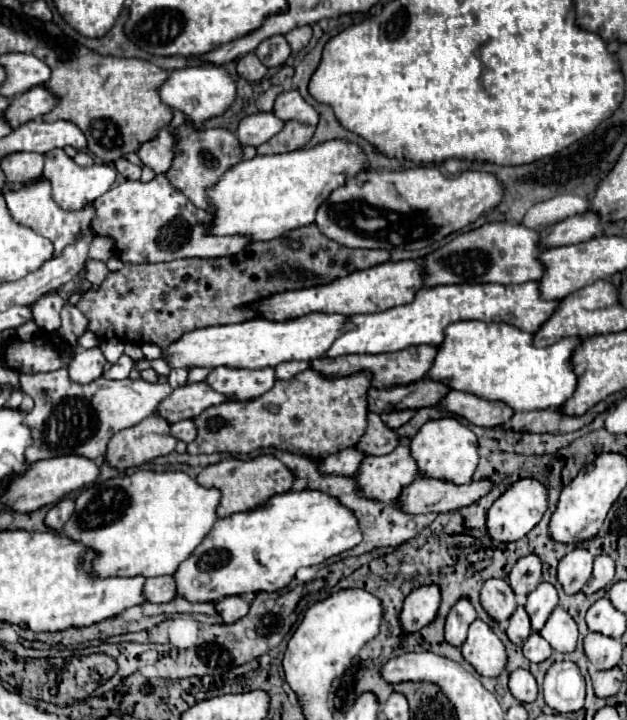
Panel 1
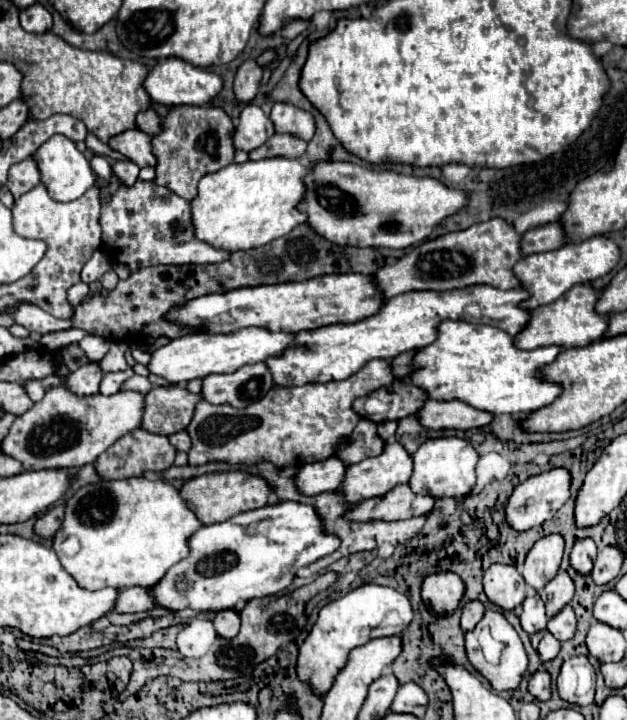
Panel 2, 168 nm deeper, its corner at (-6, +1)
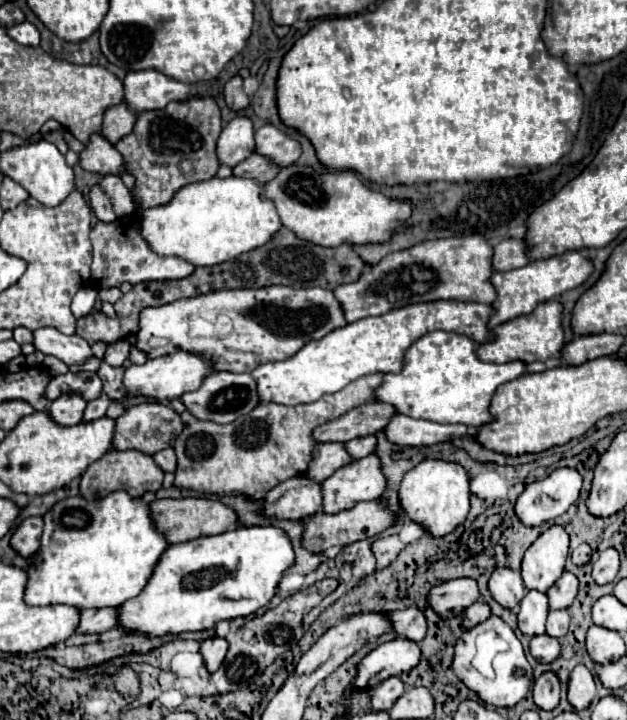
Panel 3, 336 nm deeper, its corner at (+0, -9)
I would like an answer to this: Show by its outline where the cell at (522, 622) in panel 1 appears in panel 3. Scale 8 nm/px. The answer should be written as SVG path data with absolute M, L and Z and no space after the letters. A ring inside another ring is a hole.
M530 590L520 602L518 612L518 628L524 636L538 636L544 634L544 624L548 616L548 598L542 592Z

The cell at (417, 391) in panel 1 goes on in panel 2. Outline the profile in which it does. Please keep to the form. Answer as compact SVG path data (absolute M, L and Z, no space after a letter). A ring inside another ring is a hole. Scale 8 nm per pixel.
M394 380L390 386L380 388L376 394L382 402L386 402L390 406L390 410L386 414L366 416L364 398L356 398L352 408L360 418L368 418L372 422L386 422L386 420L400 420L406 416L414 416L428 398L426 392L420 390L418 386L414 386L410 380Z

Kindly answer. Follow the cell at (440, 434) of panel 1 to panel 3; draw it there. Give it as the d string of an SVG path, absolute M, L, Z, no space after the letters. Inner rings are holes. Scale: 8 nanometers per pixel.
M426 458L404 474L400 486L400 508L418 524L426 526L432 536L450 534L470 510L468 472L458 462Z

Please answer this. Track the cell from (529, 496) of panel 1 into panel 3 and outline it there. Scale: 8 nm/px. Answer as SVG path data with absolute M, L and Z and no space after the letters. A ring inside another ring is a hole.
M558 468L544 480L532 482L516 500L516 514L524 526L540 526L562 516L580 496L582 476L572 468Z

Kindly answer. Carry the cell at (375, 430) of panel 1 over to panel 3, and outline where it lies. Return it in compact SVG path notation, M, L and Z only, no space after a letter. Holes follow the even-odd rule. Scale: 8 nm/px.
M344 442L316 444L314 458L308 466L306 476L316 482L324 482L326 478L330 478L330 474L340 470L342 466L348 466L350 462L354 462L354 458L350 458Z

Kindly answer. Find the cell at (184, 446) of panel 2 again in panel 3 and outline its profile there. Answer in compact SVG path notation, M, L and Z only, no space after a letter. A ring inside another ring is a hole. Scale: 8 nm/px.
M172 448L160 450L158 454L154 454L154 462L164 470L164 472L174 472L176 470L176 454Z

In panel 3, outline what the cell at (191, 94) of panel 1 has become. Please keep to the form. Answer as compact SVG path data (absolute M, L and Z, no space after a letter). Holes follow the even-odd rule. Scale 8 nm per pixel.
M158 70L130 72L124 78L126 104L136 112L162 110L168 102L182 102L192 96L190 84L178 82Z

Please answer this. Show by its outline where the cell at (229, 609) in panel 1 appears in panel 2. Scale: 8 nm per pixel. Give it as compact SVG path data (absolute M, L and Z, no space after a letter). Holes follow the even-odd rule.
M234 610L216 612L214 618L212 618L212 624L214 624L216 634L220 638L226 638L226 640L234 638L238 634L238 630L240 630L240 618L238 618L238 614Z

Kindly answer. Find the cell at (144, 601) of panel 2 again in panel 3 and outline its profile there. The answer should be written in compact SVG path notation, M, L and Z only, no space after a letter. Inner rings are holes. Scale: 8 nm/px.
M102 608L102 610L82 610L82 620L78 626L78 632L94 634L94 632L106 632L118 626L118 608Z

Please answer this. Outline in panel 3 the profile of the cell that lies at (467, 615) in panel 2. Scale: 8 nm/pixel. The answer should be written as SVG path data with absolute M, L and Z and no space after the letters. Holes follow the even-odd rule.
M474 602L470 608L464 610L464 622L462 622L462 626L464 626L464 630L470 630L476 624L484 622L488 616L490 616L490 606L484 604L484 602Z

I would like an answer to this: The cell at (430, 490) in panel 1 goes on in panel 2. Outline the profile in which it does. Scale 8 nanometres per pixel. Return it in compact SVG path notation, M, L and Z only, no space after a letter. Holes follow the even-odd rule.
M400 484L386 492L384 496L368 498L350 506L344 512L344 518L350 522L372 522L372 520L406 520L414 516L428 514L436 498L414 494L408 484Z

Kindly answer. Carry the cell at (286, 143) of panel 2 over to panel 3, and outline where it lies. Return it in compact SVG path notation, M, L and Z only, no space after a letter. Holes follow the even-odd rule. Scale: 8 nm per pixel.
M254 152L250 158L240 162L238 166L234 166L234 176L254 178L260 184L266 184L266 182L274 180L278 172L280 172L280 166L274 164L268 156L262 156L258 152Z

